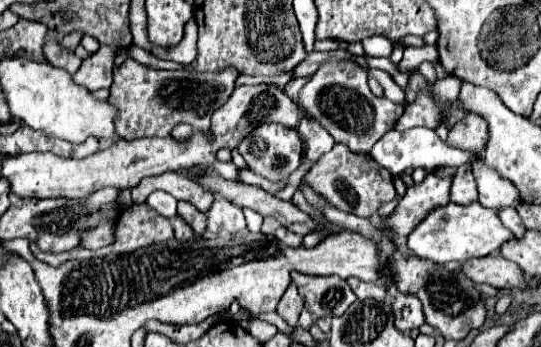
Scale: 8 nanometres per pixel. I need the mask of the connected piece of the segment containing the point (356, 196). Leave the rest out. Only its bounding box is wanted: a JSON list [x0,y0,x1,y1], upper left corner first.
[303,145,397,217]

